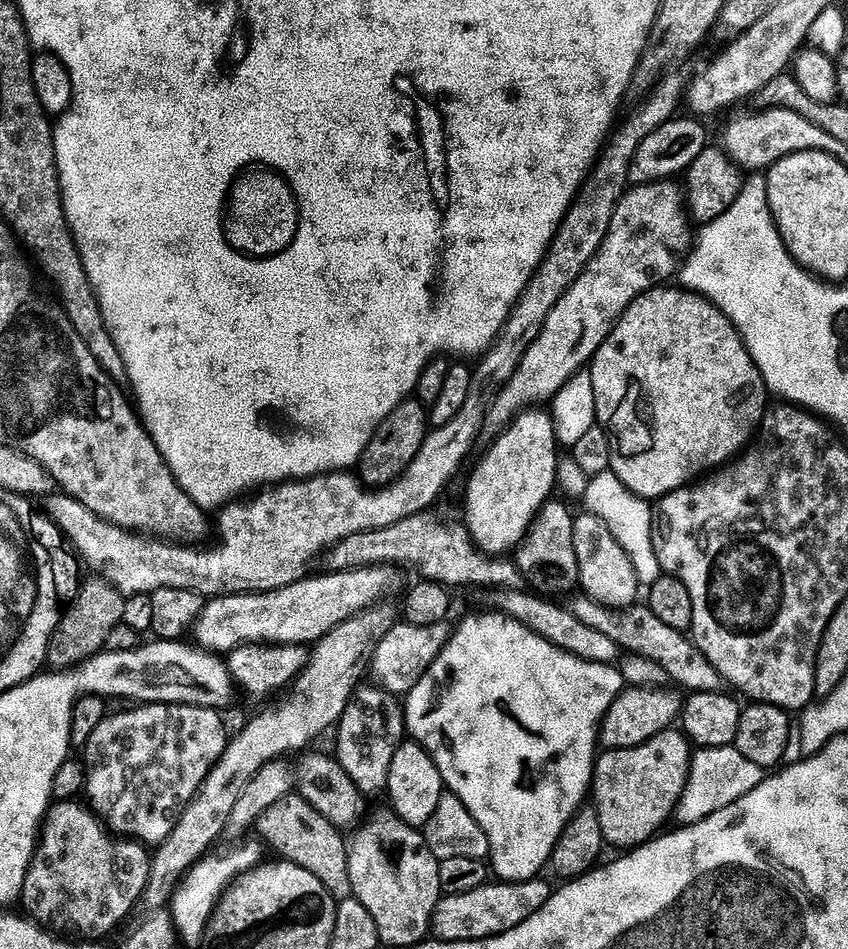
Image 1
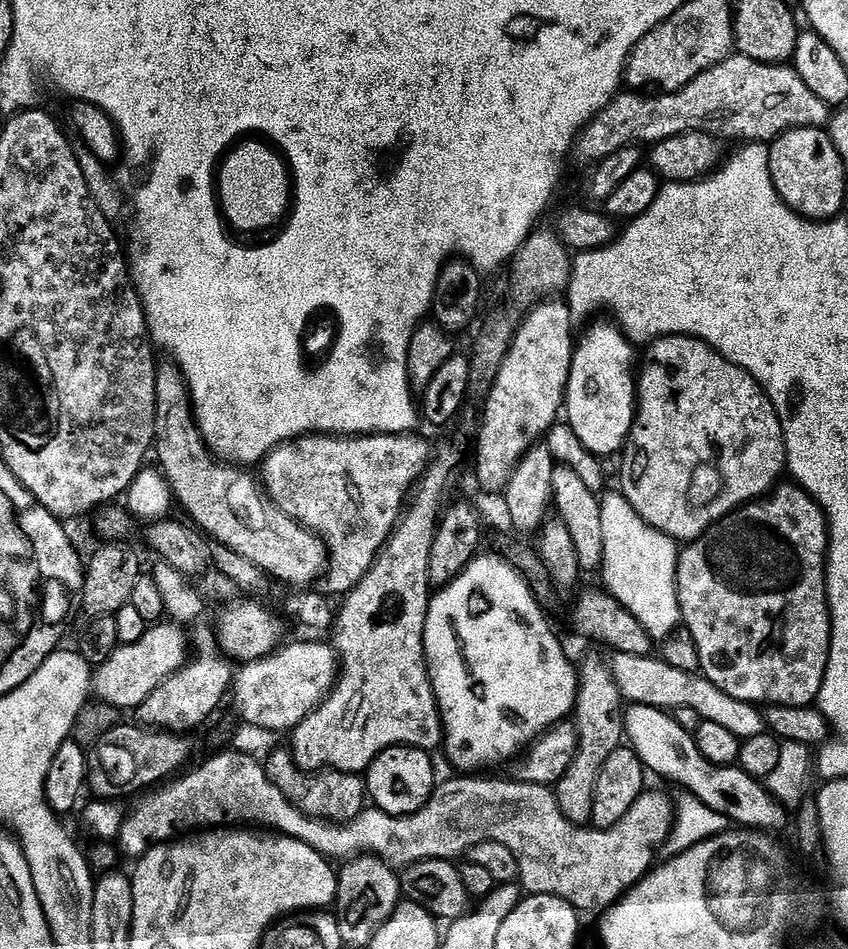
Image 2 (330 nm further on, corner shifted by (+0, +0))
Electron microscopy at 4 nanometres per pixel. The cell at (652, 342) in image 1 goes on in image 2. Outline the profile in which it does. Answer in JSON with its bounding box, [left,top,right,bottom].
[619,336,786,537]

